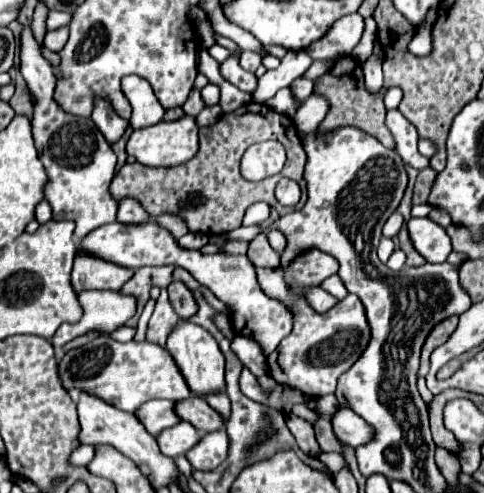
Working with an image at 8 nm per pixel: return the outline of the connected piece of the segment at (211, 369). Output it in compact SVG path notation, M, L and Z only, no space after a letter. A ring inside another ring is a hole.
M179 321L167 337L167 351L173 355L173 359L181 367L181 373L191 391L195 391L199 395L207 395L207 393L217 393L225 387L223 353L219 349L215 337L209 331L205 331L203 327L189 323L189 321Z

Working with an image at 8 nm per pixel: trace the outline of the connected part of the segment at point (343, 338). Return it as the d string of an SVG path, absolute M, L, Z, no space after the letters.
M281 267L257 269L257 281L269 297L283 301L289 307L289 311L295 311L293 331L281 341L277 349L279 373L271 373L271 375L277 379L277 383L297 387L311 397L335 393L339 375L345 373L357 361L357 357L361 357L365 345L369 345L369 323L365 319L365 307L361 299L357 299L357 295L347 295L331 311L321 315L313 311L309 303L285 283Z

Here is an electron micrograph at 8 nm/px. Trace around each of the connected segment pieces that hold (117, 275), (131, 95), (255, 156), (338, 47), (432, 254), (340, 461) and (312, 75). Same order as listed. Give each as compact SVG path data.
M77 251L73 273L71 273L71 283L77 293L85 289L119 291L133 277L133 273L135 271L129 271L121 265L115 265L105 259L97 259L95 255Z
M137 75L125 77L123 93L127 95L127 99L131 101L131 107L133 107L133 115L131 115L133 129L149 127L163 119L165 109L145 79L141 79Z
M263 141L251 145L240 163L242 176L248 181L260 181L266 177L278 174L283 169L287 159L285 147L277 141Z
M359 13L345 15L329 29L329 35L325 35L317 43L313 43L307 49L307 53L311 55L311 59L347 57L347 55L351 55L353 47L359 43L363 29L365 29L365 23Z
M419 217L419 219L407 221L407 229L413 239L415 249L429 263L443 263L449 257L451 239L441 225L437 225L429 217Z
M322 452L319 456L319 460L328 468L332 474L339 472L347 465L343 456L336 452Z
M315 60L310 68L305 72L303 77L311 80L316 80L318 77L329 70L330 65L330 60Z

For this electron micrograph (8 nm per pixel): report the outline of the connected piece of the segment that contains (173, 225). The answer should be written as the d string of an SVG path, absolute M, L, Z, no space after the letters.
M159 215L159 217L157 217L157 223L159 223L159 225L163 225L165 229L173 231L173 237L177 240L185 234L189 233L184 220L180 216Z

